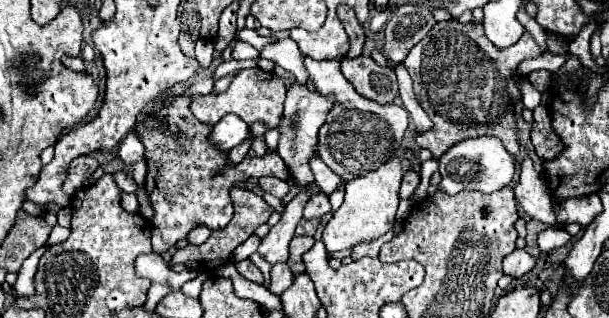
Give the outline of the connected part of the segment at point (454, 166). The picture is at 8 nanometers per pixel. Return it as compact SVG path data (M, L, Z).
M479 136L479 138L465 138L463 142L457 142L451 150L447 150L439 160L439 172L443 180L439 186L431 186L429 194L437 190L445 190L447 194L457 194L463 190L481 190L489 194L511 184L511 178L515 174L515 162L513 156L503 148L499 138Z

